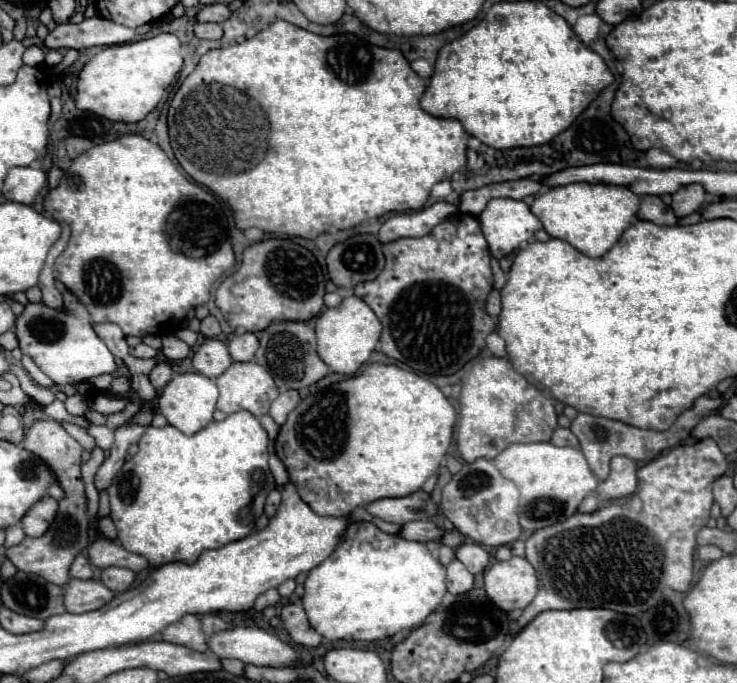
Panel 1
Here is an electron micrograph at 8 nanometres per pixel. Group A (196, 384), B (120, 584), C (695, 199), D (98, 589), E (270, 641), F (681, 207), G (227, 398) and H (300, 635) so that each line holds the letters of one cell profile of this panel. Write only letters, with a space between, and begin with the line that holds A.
A
B
C F
D
E
G
H

